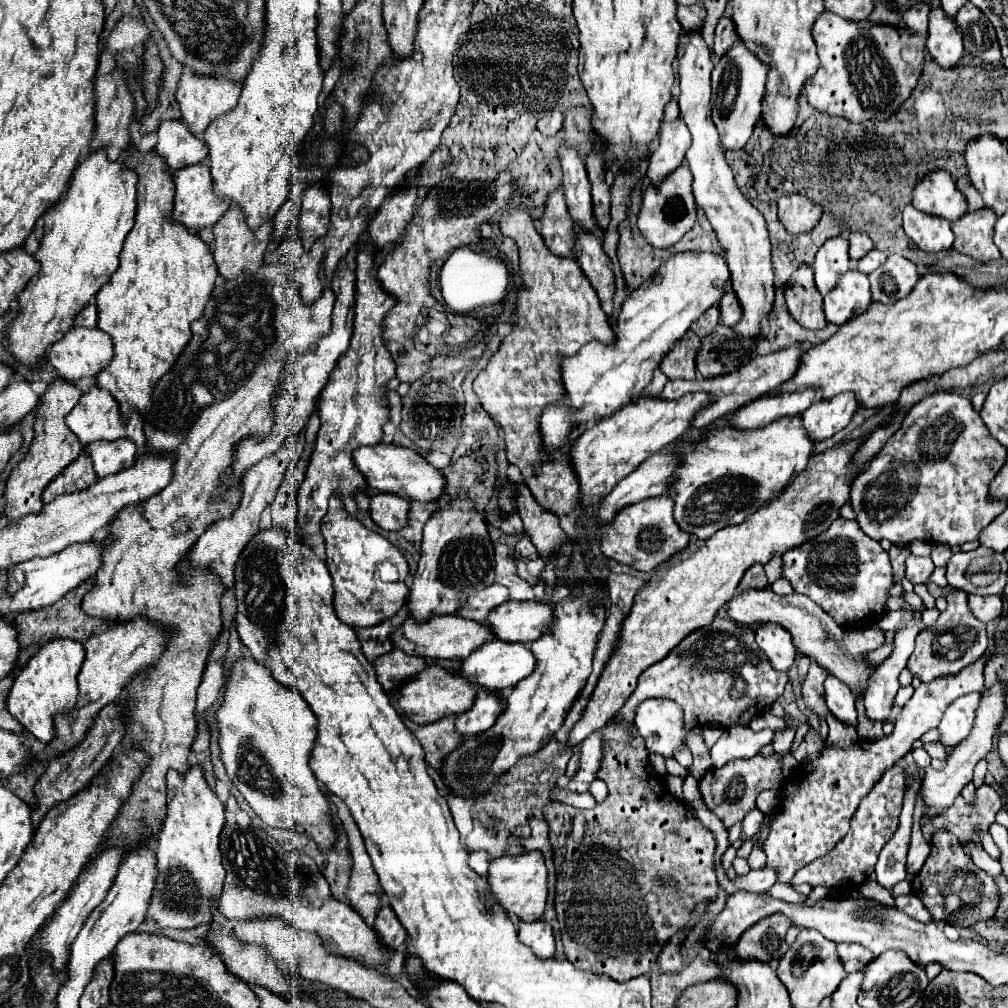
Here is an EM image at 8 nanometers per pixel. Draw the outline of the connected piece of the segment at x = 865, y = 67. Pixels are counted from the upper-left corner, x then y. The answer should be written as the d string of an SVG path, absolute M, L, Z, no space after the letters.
M823 12L817 18L813 26L813 40L817 44L817 54L821 64L819 64L819 70L805 84L807 102L819 112L841 116L849 122L887 120L889 116L893 116L901 108L901 104L911 96L913 88L917 86L917 80L923 72L925 54L927 54L925 38L919 34L913 34L909 28L897 30L895 26L873 24L869 20L849 22L829 12Z

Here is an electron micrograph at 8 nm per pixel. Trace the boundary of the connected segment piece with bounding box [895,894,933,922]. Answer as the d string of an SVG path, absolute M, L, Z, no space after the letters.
M903 894L903 896L895 896L895 906L901 908L905 914L913 916L915 920L921 922L933 922L933 916L929 914L929 910L913 896L913 894Z

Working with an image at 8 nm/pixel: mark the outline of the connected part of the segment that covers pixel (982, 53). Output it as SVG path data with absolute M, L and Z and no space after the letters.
M967 2L955 16L957 26L963 32L965 50L977 58L981 58L987 64L997 64L1001 60L999 42L995 36L995 28L985 18L985 14Z

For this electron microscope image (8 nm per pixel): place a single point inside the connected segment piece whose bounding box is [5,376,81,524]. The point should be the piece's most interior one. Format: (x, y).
(54, 446)

